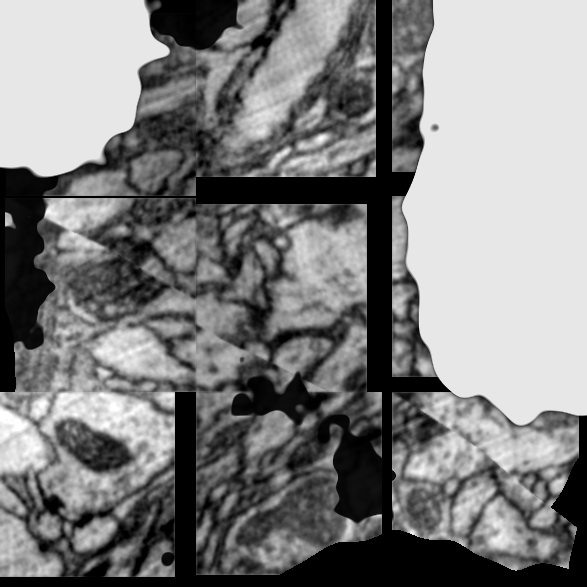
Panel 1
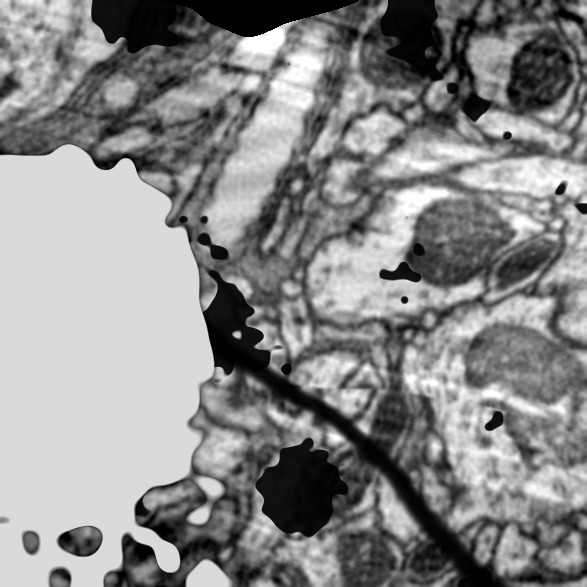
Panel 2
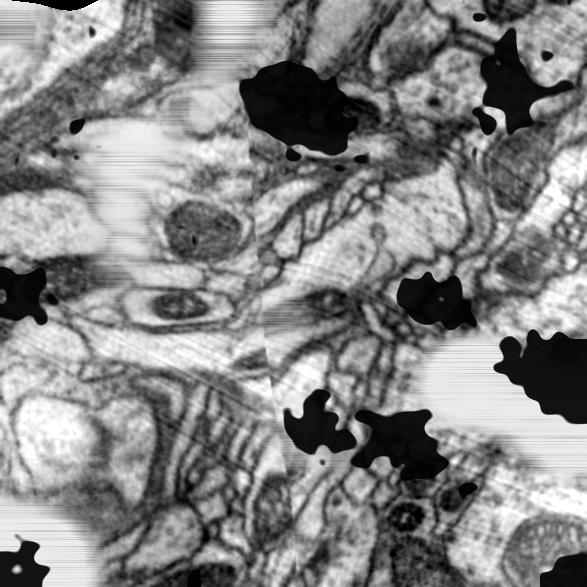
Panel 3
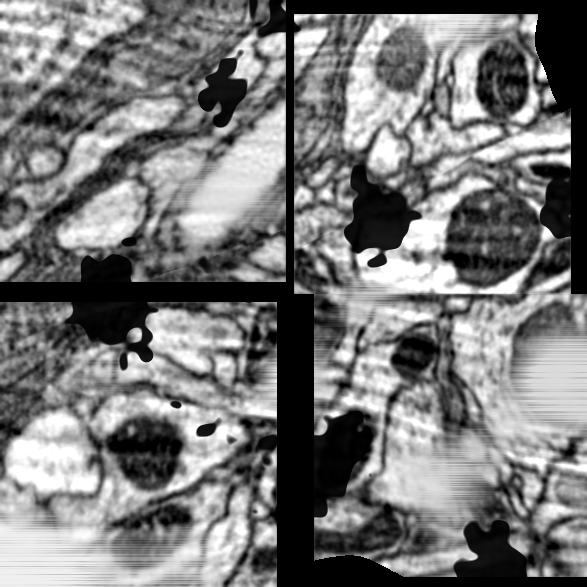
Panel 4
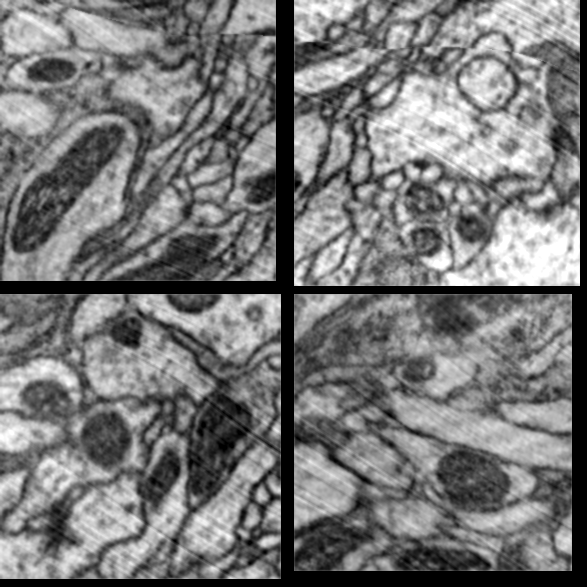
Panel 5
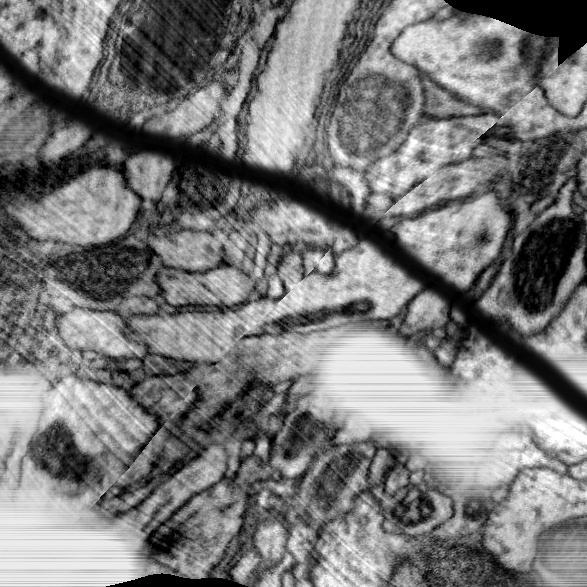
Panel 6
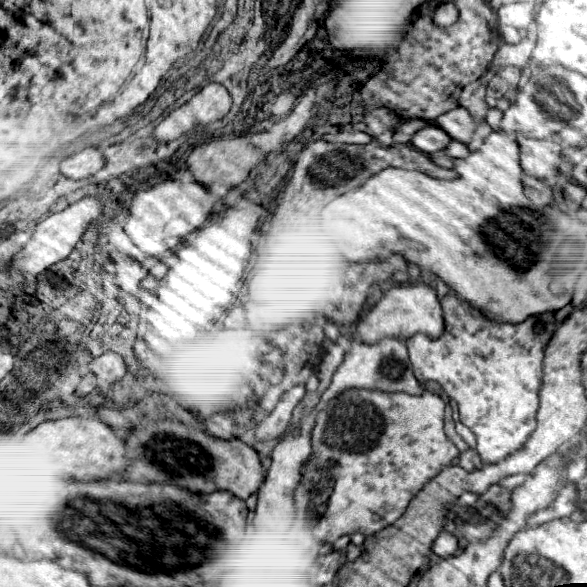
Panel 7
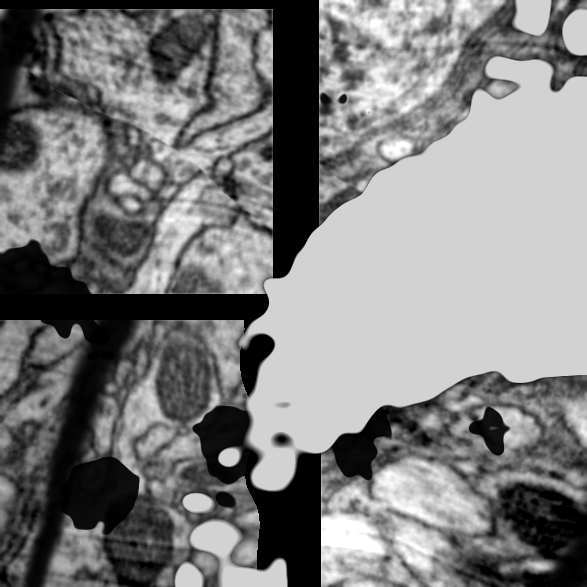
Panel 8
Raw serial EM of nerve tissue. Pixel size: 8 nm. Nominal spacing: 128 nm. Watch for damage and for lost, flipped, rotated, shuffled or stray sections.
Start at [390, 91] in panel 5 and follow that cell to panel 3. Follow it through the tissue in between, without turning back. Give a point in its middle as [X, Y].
[341, 385]

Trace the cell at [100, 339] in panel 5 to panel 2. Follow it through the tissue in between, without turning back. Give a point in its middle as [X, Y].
[496, 124]

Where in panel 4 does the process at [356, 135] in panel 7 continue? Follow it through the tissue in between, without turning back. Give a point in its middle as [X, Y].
[304, 195]

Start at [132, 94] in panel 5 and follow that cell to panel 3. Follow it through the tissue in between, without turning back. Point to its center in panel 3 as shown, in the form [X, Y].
[174, 391]

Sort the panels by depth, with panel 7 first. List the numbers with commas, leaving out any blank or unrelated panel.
7, 8, 4, 2, 1, 6, 3, 5

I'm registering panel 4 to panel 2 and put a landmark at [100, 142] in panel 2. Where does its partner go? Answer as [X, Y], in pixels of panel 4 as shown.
[99, 128]

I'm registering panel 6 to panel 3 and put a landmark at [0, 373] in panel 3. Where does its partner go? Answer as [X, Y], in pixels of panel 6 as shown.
[19, 356]

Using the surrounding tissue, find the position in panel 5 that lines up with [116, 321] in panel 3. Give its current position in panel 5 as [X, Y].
[92, 6]

